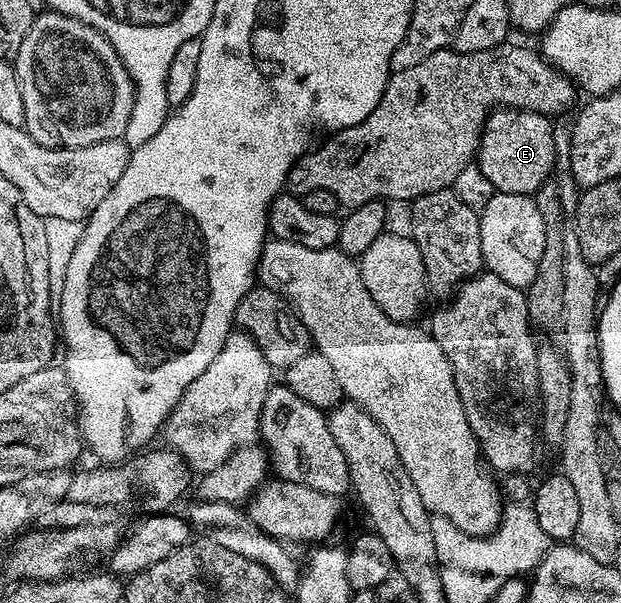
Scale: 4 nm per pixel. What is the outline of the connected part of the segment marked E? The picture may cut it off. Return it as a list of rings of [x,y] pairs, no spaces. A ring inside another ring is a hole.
[[[496,109],[491,112],[481,132],[476,161],[496,191],[536,195],[539,186],[552,177],[556,169],[557,151],[552,119],[535,111]]]

